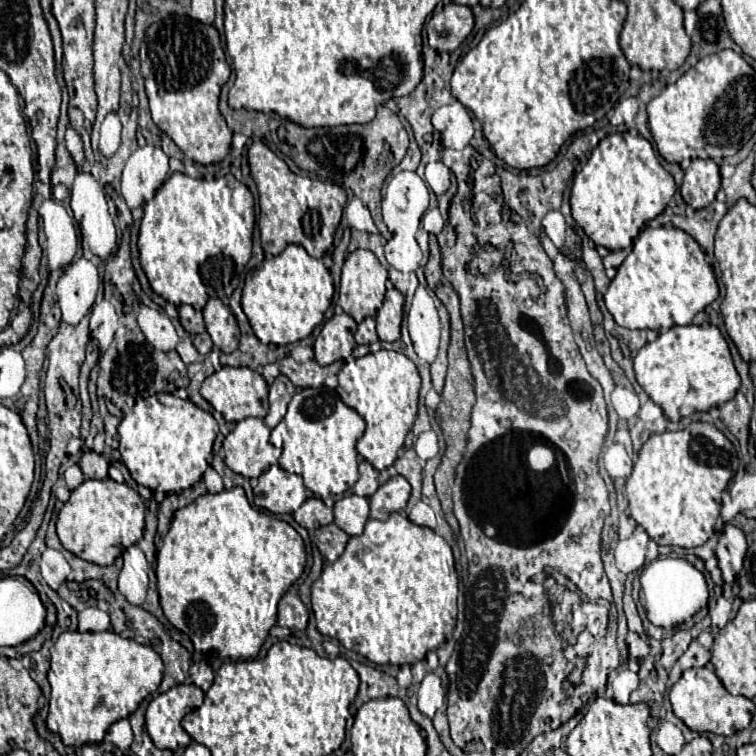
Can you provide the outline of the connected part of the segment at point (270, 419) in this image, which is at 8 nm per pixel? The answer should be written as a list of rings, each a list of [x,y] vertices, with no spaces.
[[[279,375],[275,379],[275,383],[269,387],[269,407],[271,409],[269,409],[269,415],[265,417],[267,427],[273,429],[283,419],[285,409],[289,405],[289,399],[293,397],[293,393],[295,393],[293,383],[289,383],[289,379],[285,375]]]

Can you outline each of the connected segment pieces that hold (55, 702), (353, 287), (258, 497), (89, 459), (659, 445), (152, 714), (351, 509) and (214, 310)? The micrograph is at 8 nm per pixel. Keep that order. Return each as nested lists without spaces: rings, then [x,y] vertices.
[[[65,631],[51,647],[51,669],[49,669],[51,701],[49,701],[47,725],[51,731],[57,731],[61,735],[65,745],[81,747],[85,743],[101,743],[103,735],[115,721],[129,717],[147,695],[157,691],[161,679],[163,679],[163,661],[151,647],[141,645],[133,639],[125,639],[115,631],[101,631],[101,633]]]
[[[355,249],[347,255],[341,273],[341,287],[339,287],[339,305],[345,313],[349,313],[357,323],[365,317],[375,317],[383,297],[385,297],[385,283],[387,283],[387,269],[381,267],[379,259],[369,249]]]
[[[279,465],[269,467],[261,477],[255,493],[255,505],[275,515],[293,513],[307,499],[307,489],[301,475],[287,473]]]
[[[85,451],[79,461],[79,467],[87,479],[105,479],[109,461],[105,455],[99,455],[95,451]]]
[[[695,421],[681,431],[655,433],[641,447],[633,473],[625,483],[629,515],[657,545],[699,547],[715,533],[721,493],[737,469],[735,445],[713,423]]]
[[[181,683],[151,699],[145,713],[145,727],[155,747],[181,753],[191,743],[191,737],[181,727],[181,719],[201,707],[203,695],[197,685]]]
[[[347,495],[335,503],[335,525],[347,535],[361,535],[369,519],[369,501],[367,497]]]
[[[209,299],[203,307],[203,317],[215,347],[223,353],[233,353],[239,345],[239,327],[231,309],[221,299]]]

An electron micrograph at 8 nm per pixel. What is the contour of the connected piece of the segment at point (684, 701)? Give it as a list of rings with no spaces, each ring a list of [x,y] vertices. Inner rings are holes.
[[[699,667],[699,669],[687,669],[681,679],[671,687],[669,699],[673,705],[673,713],[693,731],[697,733],[715,733],[715,735],[733,735],[745,727],[749,727],[749,721],[753,717],[755,705],[747,697],[735,697],[731,695],[715,671],[711,667]]]

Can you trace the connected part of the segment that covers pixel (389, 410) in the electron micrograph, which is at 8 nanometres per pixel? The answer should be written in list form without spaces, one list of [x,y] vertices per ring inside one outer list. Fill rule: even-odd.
[[[381,349],[359,359],[347,359],[339,369],[337,393],[345,405],[355,409],[367,423],[365,435],[359,439],[356,449],[360,456],[377,470],[393,465],[397,451],[403,447],[405,435],[413,427],[417,417],[417,399],[421,377],[409,357],[397,351]],[[393,459],[393,461],[391,461]]]

